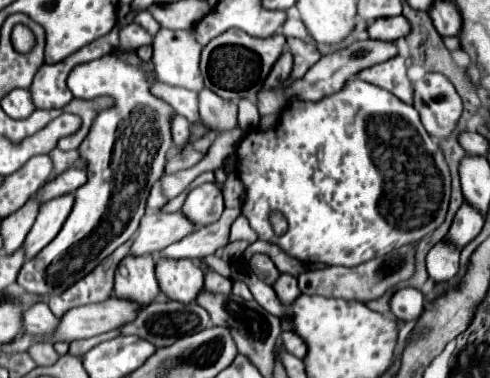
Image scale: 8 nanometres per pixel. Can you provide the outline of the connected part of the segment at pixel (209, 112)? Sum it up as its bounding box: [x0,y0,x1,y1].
[200,90,236,134]

